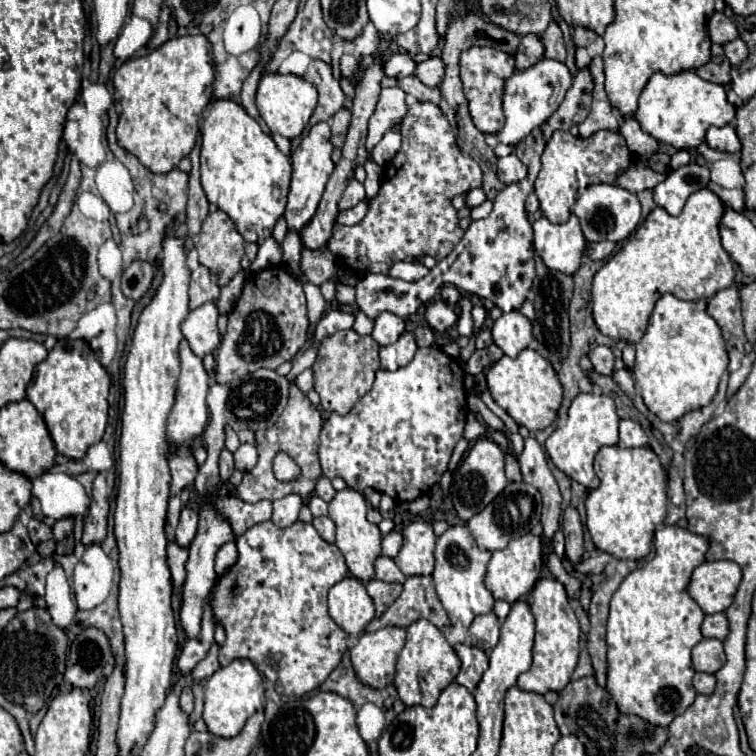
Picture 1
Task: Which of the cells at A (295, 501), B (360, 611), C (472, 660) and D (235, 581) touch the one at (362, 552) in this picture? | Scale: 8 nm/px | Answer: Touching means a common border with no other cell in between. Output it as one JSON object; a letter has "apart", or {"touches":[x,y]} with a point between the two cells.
{"A":"apart","B":{"touches":[357,578]},"C":"apart","D":{"touches":[343,556]}}

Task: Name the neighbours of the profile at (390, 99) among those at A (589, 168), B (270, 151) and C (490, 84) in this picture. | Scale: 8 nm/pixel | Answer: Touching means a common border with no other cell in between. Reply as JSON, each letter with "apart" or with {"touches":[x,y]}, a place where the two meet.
{"A":"apart","B":"apart","C":"apart"}

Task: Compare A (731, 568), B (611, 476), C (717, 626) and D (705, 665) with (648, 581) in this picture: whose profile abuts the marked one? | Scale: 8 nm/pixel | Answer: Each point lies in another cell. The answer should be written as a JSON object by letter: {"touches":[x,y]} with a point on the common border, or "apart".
{"A":{"touches":[689,593]},"B":{"touches":[652,543]},"C":{"touches":[700,627]},"D":{"touches":[690,656]}}

